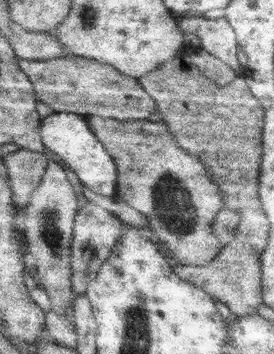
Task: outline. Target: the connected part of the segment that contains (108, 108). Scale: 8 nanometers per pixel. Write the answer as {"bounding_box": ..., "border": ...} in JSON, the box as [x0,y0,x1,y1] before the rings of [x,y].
{"bounding_box":[16,56,156,121],"border":[[[72,56],[52,60],[24,60],[18,57],[16,63],[32,81],[37,100],[48,104],[57,112],[72,112],[82,117],[92,116],[93,119],[113,118],[118,121],[147,119],[150,114],[156,112],[156,101],[142,88],[138,79],[124,75],[117,71],[116,67],[110,67],[106,63]]]}

